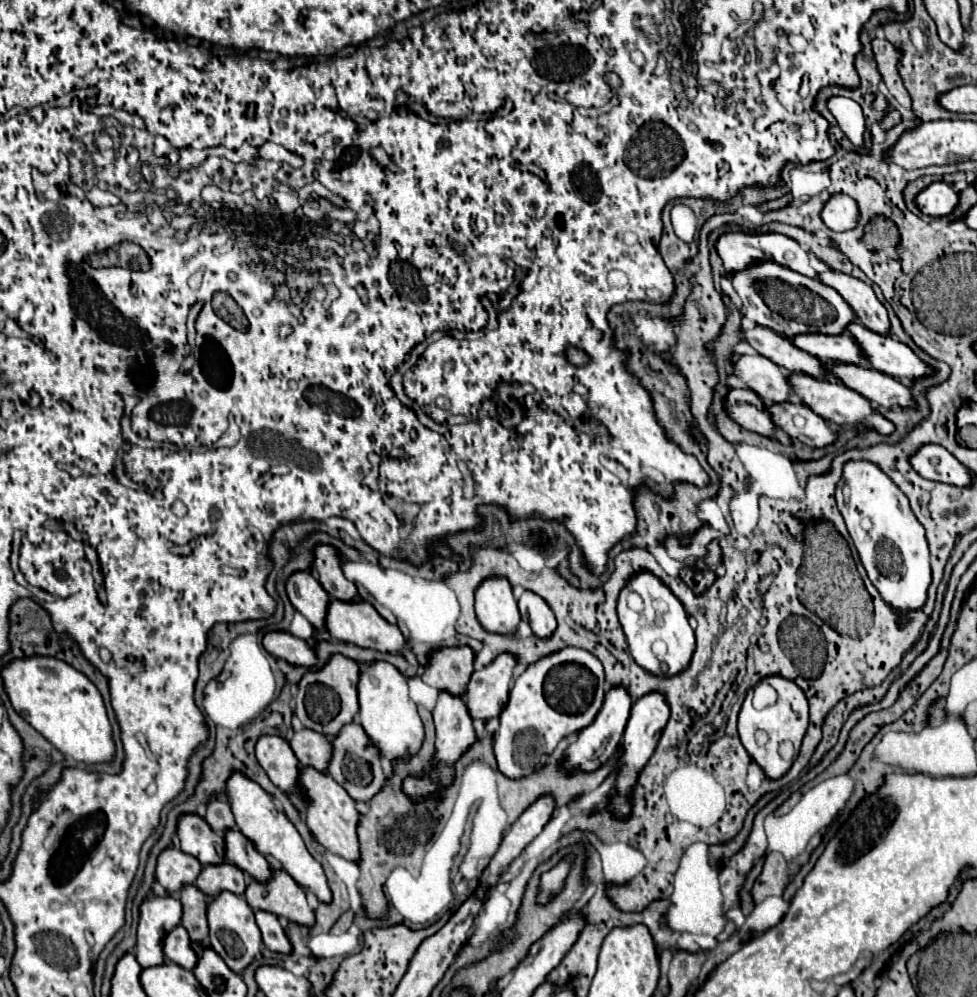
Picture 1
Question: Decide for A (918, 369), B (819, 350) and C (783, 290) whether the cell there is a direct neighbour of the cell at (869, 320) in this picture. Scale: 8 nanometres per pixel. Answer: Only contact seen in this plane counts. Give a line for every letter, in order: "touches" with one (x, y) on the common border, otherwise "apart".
A: touches (871, 330)
B: apart
C: touches (840, 295)

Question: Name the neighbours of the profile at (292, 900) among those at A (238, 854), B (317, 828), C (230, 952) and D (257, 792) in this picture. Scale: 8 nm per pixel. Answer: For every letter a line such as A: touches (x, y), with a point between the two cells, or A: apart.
A: touches (260, 880)
B: apart
C: touches (247, 902)
D: touches (292, 878)

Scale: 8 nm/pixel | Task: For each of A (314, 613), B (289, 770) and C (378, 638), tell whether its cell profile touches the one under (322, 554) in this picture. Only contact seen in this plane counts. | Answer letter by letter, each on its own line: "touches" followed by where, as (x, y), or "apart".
A: touches (320, 584)
B: apart
C: touches (343, 600)

